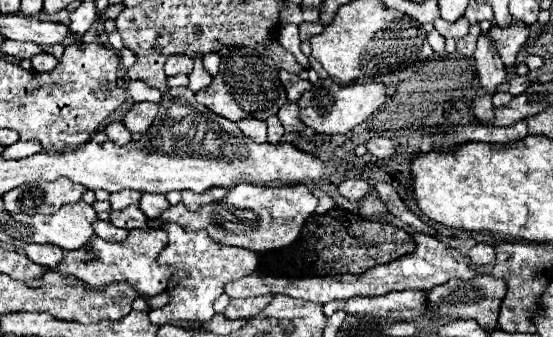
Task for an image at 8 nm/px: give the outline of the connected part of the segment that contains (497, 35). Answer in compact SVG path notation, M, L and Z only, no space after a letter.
M512 20L512 28L490 28L490 36L496 42L496 48L502 56L504 66L512 66L516 60L518 50L522 48L522 44L528 38L530 28L526 24L520 24L520 20Z

